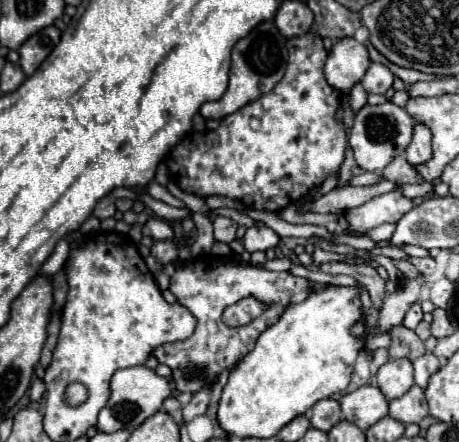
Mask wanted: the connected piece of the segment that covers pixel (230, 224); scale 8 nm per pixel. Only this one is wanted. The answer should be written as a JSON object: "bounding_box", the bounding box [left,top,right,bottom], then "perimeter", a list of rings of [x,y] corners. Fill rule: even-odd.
{"bounding_box":[214,216,238,244],"perimeter":[[[226,216],[214,218],[214,238],[216,240],[230,244],[236,238],[236,230],[238,230],[238,224],[232,218],[226,218]]]}

